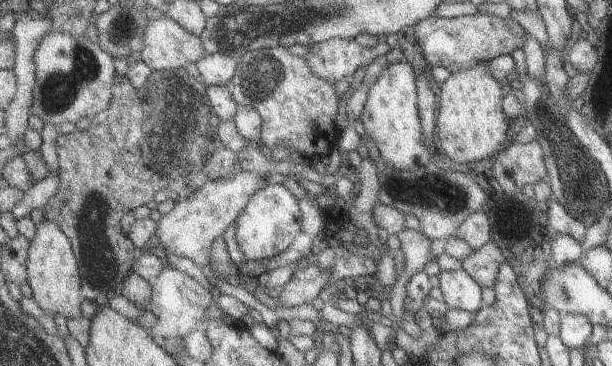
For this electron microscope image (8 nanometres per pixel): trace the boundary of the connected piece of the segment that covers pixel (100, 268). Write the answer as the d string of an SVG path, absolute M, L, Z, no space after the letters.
M186 69L157 72L150 85L144 88L136 88L128 75L118 73L115 79L110 108L93 117L90 128L72 134L59 133L57 152L61 184L55 196L42 208L45 218L57 222L73 239L81 263L83 295L100 305L108 304L112 294L119 291L134 272L138 247L122 230L122 220L130 210L148 205L162 188L177 192L181 200L185 200L205 184L223 177L234 178L244 168L238 153L219 139L222 120L214 116L208 86L201 78L194 78Z

